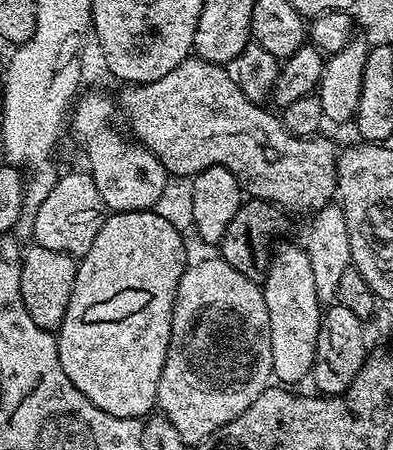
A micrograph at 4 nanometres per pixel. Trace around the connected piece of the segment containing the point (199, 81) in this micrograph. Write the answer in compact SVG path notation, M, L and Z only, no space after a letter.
M192 56L177 64L173 72L152 82L132 85L123 94L123 106L131 110L131 130L134 141L147 150L166 169L168 175L194 176L214 166L223 166L239 181L251 198L273 202L284 211L314 212L326 205L336 193L337 146L324 136L298 138L283 127L262 105L250 102L241 92L238 81L226 65L210 62L208 58Z

